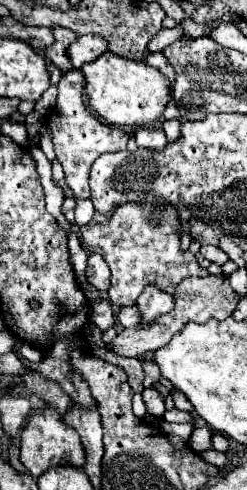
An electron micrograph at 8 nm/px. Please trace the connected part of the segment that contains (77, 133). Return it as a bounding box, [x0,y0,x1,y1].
[49,69,129,199]

